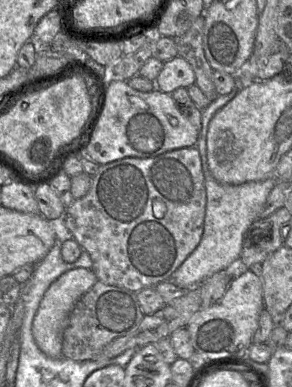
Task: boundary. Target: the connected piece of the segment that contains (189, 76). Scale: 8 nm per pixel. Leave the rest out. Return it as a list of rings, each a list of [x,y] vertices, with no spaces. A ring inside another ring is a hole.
[[[176,56],[163,63],[155,82],[159,91],[171,94],[177,88],[188,88],[195,84],[195,74],[185,59]]]

